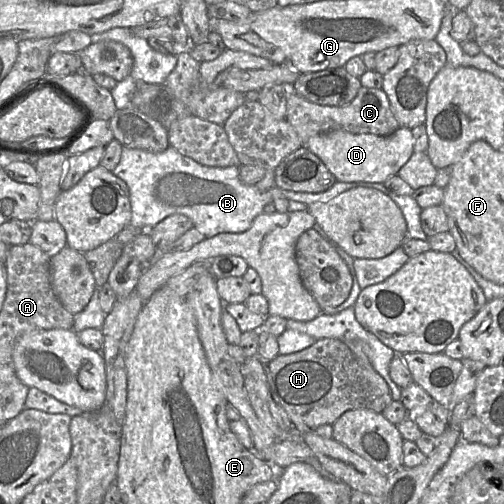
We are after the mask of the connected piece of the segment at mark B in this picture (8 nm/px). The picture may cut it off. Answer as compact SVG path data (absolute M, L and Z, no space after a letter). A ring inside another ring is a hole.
M171 146L160 153L124 147L121 159L112 173L123 180L129 189L130 225L142 231L148 231L170 215L182 214L187 216L206 238L219 233L242 233L263 213L265 205L277 198L287 198L309 205L329 201L346 190L364 186L381 191L400 208L407 224L407 238L428 241L420 222L422 209L413 196L396 195L382 183L336 181L331 188L321 193L295 192L275 185L263 192L256 185L244 184L240 180L239 170L240 166L204 166L180 154Z

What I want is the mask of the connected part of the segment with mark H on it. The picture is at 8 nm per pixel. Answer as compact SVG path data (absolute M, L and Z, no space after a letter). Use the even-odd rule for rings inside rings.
M336 338L319 339L304 350L278 354L268 362L268 384L273 400L284 408L295 433L333 424L348 410L381 413L393 401L386 381L370 362L356 358L348 346Z

